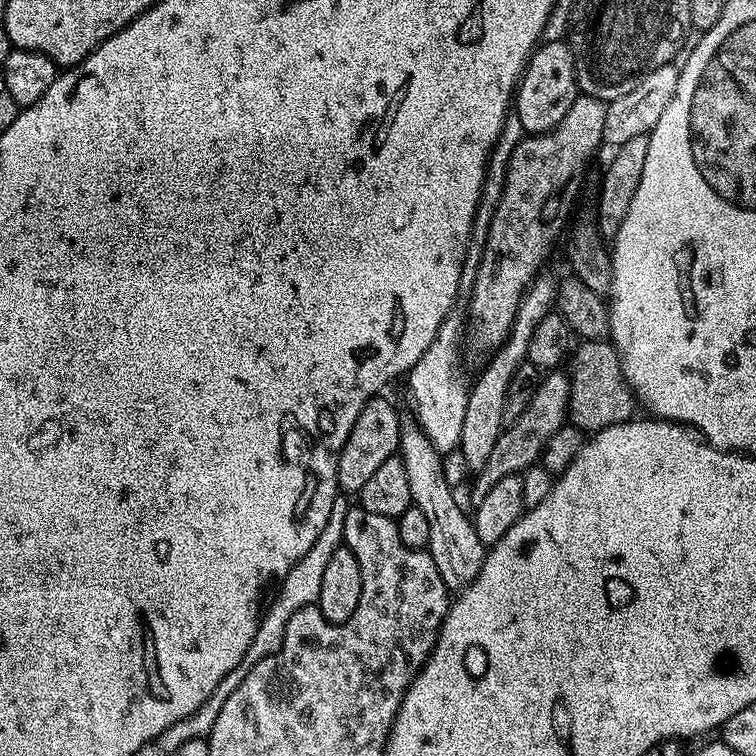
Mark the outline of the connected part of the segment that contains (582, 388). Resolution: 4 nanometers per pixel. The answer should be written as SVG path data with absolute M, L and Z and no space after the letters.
M607 339L577 343L570 356L570 364L571 360L572 369L566 372L570 382L568 420L581 432L601 432L606 426L625 424L637 415L638 401L624 380L620 356Z

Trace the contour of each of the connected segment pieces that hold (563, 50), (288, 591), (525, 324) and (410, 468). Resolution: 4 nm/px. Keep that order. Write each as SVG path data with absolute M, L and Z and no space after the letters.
M567 39L544 40L528 60L524 75L514 97L514 115L522 122L525 133L539 134L556 128L566 118L570 106L574 106L576 86L576 56Z
M337 494L334 498L334 506L330 506L330 518L326 518L326 526L322 526L322 534L318 534L318 538L314 538L314 546L310 546L310 550L306 550L306 554L302 554L302 558L292 567L290 574L286 574L278 591L271 597L264 615L260 618L260 625L254 634L254 642L250 642L250 646L244 657L238 662L238 666L234 666L234 670L230 670L230 674L226 674L226 678L222 678L222 682L218 682L218 686L214 686L214 694L210 694L210 698L206 698L206 702L202 702L202 706L198 706L198 710L194 710L194 714L174 722L174 726L170 726L159 736L158 747L161 753L170 754L174 750L178 750L178 746L182 746L182 742L207 737L218 718L218 710L222 710L226 698L230 698L230 694L234 694L234 690L238 690L242 678L246 678L249 670L258 662L262 662L262 658L273 656L280 649L286 634L286 622L290 622L290 618L298 610L316 604L318 594L322 590L322 574L326 574L326 562L330 562L334 550L338 550L344 544L346 514L350 507L348 500L349 497L344 494Z
M537 275L536 279L528 285L504 343L493 351L496 353L489 358L488 365L477 374L476 381L474 379L471 381L466 402L466 418L462 418L462 434L458 449L465 456L469 473L478 473L486 466L486 458L490 458L490 450L494 450L494 442L498 442L500 433L506 427L504 422L506 394L514 374L528 359L530 337L534 334L534 326L538 326L542 318L549 316L557 303L557 281L555 279L552 281L550 277L544 275Z
M408 422L401 427L398 455L406 466L413 505L422 510L422 514L426 514L430 521L430 542L426 550L434 558L434 566L438 566L438 574L449 593L459 594L472 585L474 578L478 578L478 570L482 570L486 555L486 546L482 538L478 538L469 513L460 509L456 492L448 486L443 476L441 453L436 451L430 438L426 438L423 430L416 427L415 423Z

